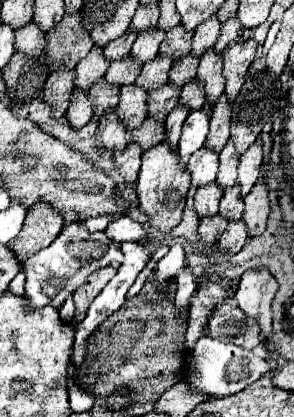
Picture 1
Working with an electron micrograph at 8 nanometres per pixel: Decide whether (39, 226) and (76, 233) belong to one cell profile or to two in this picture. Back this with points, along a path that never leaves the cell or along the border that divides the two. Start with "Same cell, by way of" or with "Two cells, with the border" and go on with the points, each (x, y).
Two cells, with the border (21, 265), (28, 258), (40, 252), (42, 248), (48, 247), (58, 237), (65, 224)

